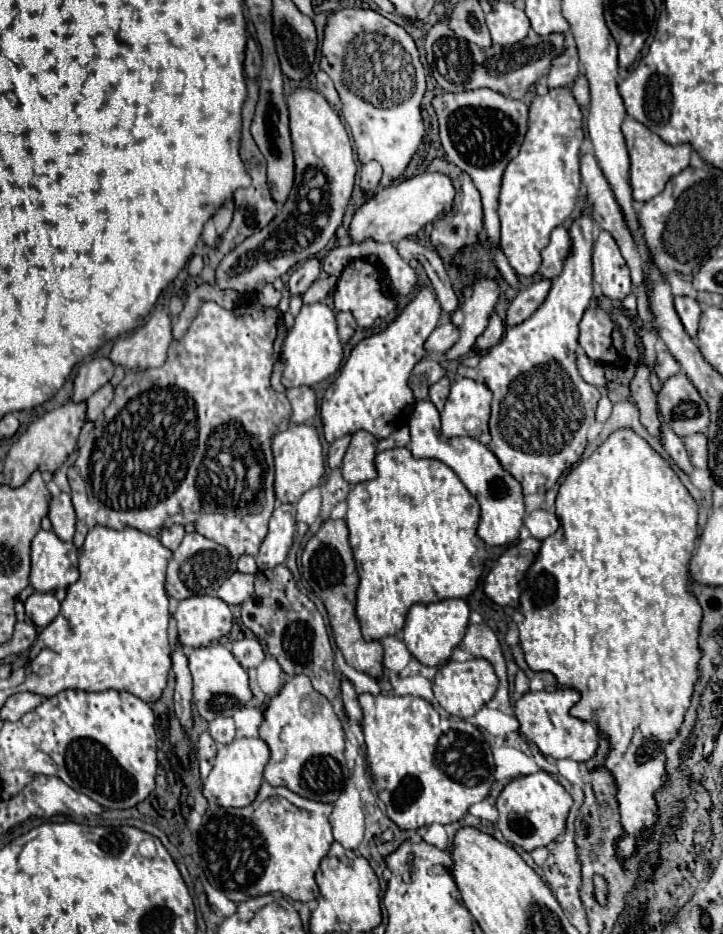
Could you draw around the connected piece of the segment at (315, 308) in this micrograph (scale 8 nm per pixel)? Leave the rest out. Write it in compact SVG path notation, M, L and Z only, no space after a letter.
M324 303L304 305L282 347L282 363L284 363L282 385L286 389L302 387L302 385L312 387L334 375L342 365L342 357L344 357L344 349L336 331L336 319L332 315L332 309Z

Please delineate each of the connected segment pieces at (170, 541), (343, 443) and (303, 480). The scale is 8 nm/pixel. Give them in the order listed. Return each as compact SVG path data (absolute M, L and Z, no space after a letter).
M172 525L172 527L164 529L164 531L158 535L160 543L162 543L164 547L168 547L170 551L174 551L174 549L180 545L182 537L184 537L184 527L182 527L182 525Z
M348 435L348 437L342 437L342 439L336 439L336 441L328 447L328 467L330 467L330 469L340 467L348 443L350 443L350 435Z
M294 425L278 433L272 441L272 455L276 467L274 493L280 503L296 503L308 489L318 487L320 477L324 475L324 457L318 431L310 425Z

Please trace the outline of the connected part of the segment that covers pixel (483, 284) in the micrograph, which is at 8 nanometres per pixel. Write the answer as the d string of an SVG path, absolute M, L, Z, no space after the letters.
M478 279L464 287L464 303L452 315L452 323L458 327L458 341L446 351L444 359L454 361L468 355L476 343L476 337L486 329L488 317L498 301L498 285L490 279Z

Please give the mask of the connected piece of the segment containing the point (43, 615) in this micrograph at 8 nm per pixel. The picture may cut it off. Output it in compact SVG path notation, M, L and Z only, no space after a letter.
M32 593L26 601L26 617L36 627L46 627L58 613L60 613L60 601L52 593Z

